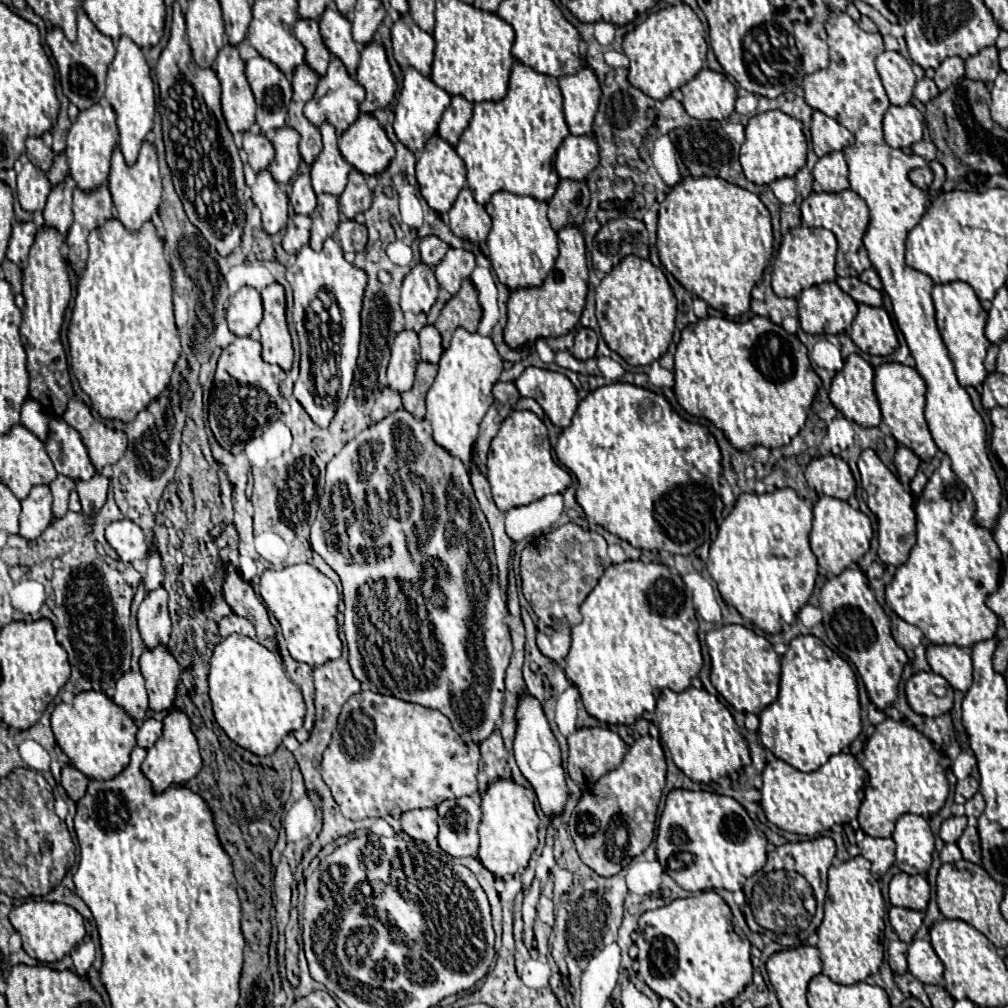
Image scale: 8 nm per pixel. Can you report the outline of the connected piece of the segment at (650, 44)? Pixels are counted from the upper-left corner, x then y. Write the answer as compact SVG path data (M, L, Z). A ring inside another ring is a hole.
M682 4L652 12L642 24L624 36L624 54L630 60L628 82L650 98L664 100L704 68L706 50L704 26L690 6Z

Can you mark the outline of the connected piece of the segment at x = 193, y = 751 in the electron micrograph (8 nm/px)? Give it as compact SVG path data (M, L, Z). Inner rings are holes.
M176 708L164 718L164 734L162 738L148 750L146 760L142 762L142 774L148 778L154 794L162 794L170 786L182 786L190 778L194 778L202 768L202 758L198 750L198 742L192 734L190 720L186 714L178 712Z

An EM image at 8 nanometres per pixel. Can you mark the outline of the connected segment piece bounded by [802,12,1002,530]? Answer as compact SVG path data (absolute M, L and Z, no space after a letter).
M834 12L828 16L826 32L830 46L830 66L804 78L804 98L810 108L834 118L856 138L856 142L842 152L850 168L850 188L870 208L870 226L864 236L864 246L886 294L892 300L896 324L902 330L916 360L916 370L926 382L926 422L932 438L936 446L948 454L954 474L972 490L976 502L976 522L992 530L1000 514L1002 490L986 454L986 428L982 416L974 410L968 392L958 384L952 360L936 328L932 304L934 282L926 274L904 264L904 242L908 230L920 222L926 210L926 194L908 180L908 172L912 168L928 166L928 162L916 154L894 150L884 142L882 118L890 102L874 66L876 56L884 52L882 36L878 32L868 34L848 14Z

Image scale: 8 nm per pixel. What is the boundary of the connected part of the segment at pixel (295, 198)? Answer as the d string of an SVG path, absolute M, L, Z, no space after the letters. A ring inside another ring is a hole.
M308 174L296 176L290 192L290 204L294 206L296 214L312 214L312 210L316 208L316 194L312 190Z

